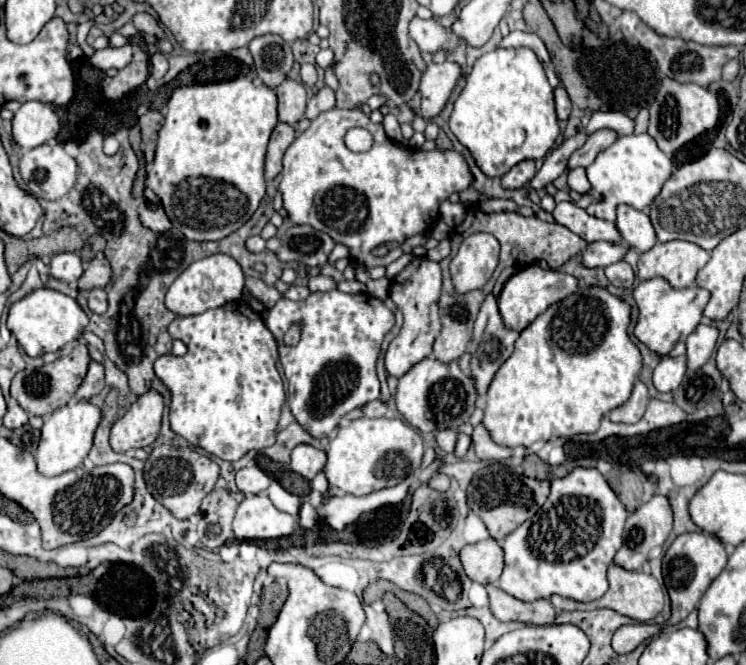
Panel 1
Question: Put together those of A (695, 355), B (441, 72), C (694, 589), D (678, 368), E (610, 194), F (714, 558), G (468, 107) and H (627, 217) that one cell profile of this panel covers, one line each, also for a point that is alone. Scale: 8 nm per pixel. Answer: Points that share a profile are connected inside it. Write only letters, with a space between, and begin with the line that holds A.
A
B
C F
D
E
G
H

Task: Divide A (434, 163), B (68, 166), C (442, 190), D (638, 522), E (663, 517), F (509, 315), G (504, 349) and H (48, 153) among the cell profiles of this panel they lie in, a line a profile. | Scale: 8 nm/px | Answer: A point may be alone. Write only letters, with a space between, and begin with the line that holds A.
A C
B H
D E
F
G

